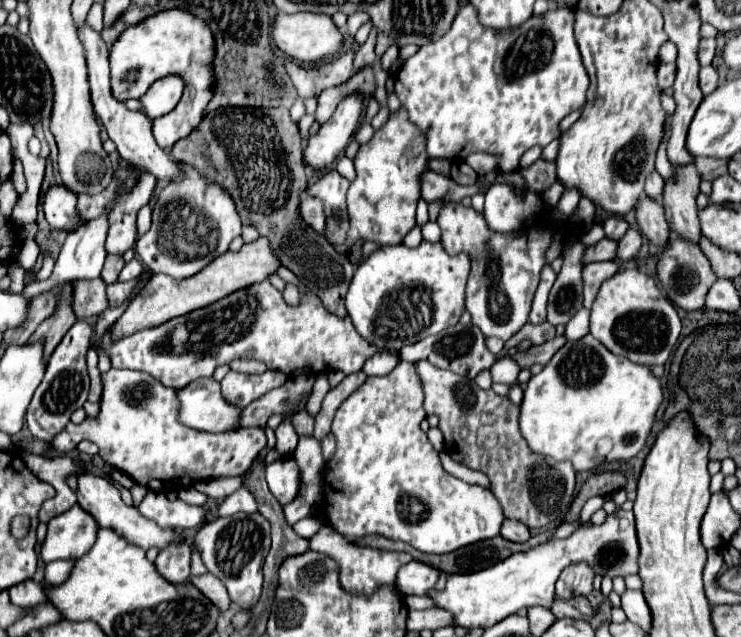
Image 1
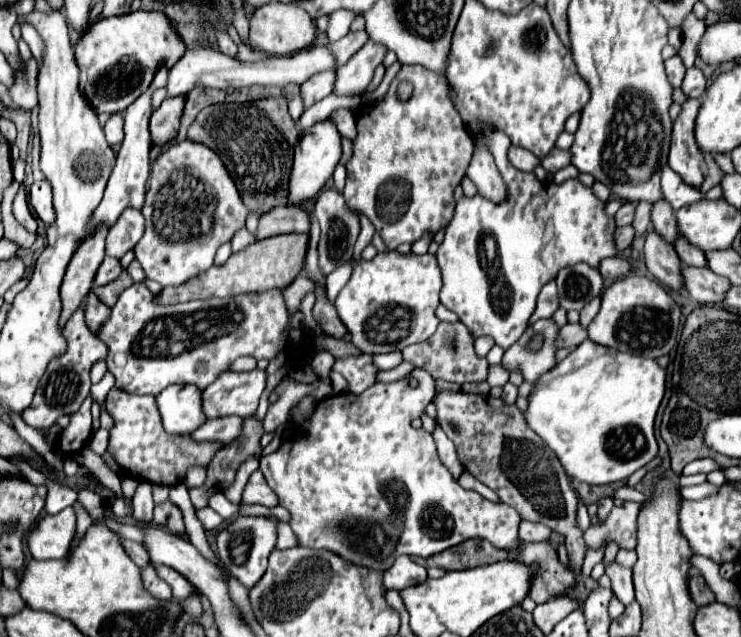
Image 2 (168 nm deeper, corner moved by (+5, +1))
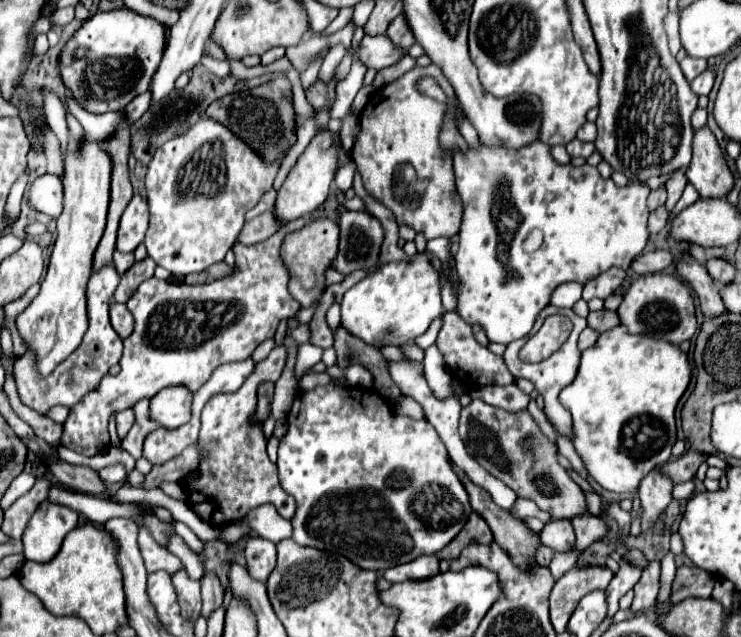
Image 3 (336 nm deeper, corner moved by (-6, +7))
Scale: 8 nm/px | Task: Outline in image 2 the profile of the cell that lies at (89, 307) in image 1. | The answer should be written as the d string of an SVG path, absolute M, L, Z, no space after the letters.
M89 293L87 299L85 299L85 319L87 319L87 325L93 333L97 333L101 329L101 323L105 323L105 319L109 319L109 307L103 305L97 295Z

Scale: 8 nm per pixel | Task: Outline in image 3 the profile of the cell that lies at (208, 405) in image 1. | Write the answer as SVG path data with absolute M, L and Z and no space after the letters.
M182 385L162 389L150 399L150 415L164 427L178 429L192 417L192 397L194 393Z

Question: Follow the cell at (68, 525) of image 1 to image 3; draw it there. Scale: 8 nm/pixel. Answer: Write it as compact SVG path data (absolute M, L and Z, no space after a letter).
M44 501L32 515L22 543L24 557L36 563L50 561L62 547L64 537L78 525L78 513L70 507Z

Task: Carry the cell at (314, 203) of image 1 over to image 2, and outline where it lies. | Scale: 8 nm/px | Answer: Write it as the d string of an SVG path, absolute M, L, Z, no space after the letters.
M279 205L261 215L257 227L257 239L267 239L285 233L307 233L309 231L309 215L301 207Z

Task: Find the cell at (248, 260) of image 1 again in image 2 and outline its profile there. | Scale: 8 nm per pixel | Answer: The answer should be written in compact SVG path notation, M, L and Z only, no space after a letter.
M289 233L289 235L277 235L263 241L255 241L247 249L235 253L229 257L229 261L223 267L211 267L205 271L205 275L197 275L197 279L189 279L189 283L183 283L181 287L165 287L159 295L159 301L165 305L193 301L193 299L209 299L209 297L231 297L241 293L255 293L255 291L269 291L279 289L283 291L293 283L293 279L301 273L305 255L309 247L309 233Z

